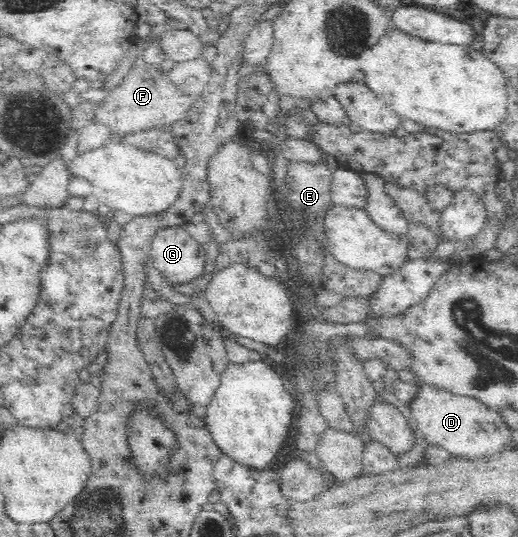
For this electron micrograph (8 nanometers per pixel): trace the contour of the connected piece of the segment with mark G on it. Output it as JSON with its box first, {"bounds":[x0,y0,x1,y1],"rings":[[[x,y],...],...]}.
{"bounds":[150,225,207,284],"rings":[[[182,225],[162,229],[150,242],[151,269],[172,284],[194,281],[206,269],[207,252]]]}

